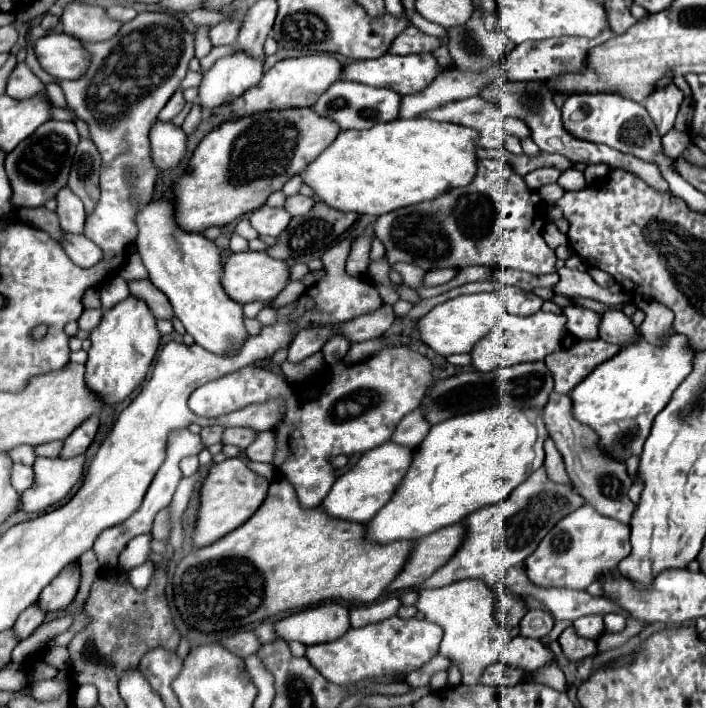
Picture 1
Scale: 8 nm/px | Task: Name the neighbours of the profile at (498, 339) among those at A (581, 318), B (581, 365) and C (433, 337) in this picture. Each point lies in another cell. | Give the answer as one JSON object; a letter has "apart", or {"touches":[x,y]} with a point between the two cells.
{"A":{"touches":[565,322]},"B":{"touches":[552,353]},"C":{"touches":[485,334]}}

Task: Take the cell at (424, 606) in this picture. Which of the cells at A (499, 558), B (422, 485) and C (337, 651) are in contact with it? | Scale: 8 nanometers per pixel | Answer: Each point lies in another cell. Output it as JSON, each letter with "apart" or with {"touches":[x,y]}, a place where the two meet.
{"A":{"touches":[458,581]},"B":"apart","C":{"touches":[439,627]}}

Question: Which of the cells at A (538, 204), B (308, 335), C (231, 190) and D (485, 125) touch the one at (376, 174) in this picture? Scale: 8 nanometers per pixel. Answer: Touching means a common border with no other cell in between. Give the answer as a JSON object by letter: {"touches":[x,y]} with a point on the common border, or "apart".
{"A":{"touches":[434,197]},"B":"apart","C":{"touches":[320,153]},"D":{"touches":[454,123]}}

